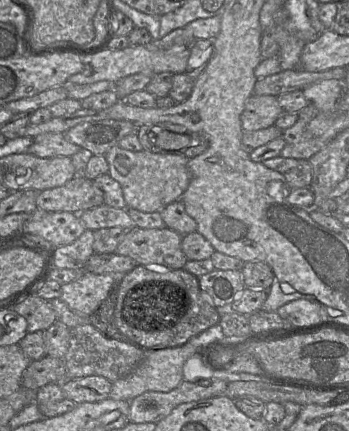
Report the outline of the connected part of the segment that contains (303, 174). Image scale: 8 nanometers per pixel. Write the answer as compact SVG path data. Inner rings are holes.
M278 156L267 159L262 164L281 173L290 189L309 188L311 184L312 167L308 160Z

